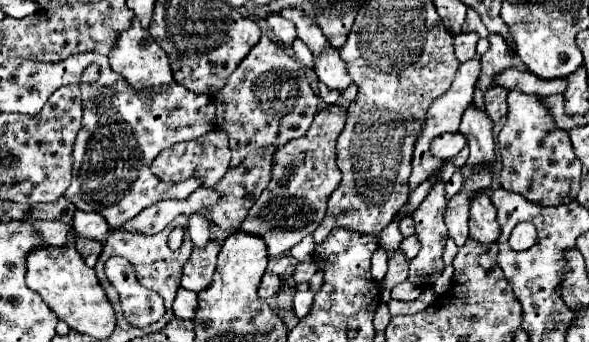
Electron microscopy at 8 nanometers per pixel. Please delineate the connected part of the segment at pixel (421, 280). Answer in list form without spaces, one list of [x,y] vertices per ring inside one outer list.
[[[433,172],[433,176],[429,178],[433,182],[429,196],[425,196],[423,204],[419,204],[419,208],[411,214],[415,220],[415,234],[421,240],[421,250],[419,254],[409,262],[409,282],[419,286],[419,288],[431,288],[433,282],[441,276],[445,264],[441,260],[443,256],[443,246],[445,246],[445,238],[447,238],[447,228],[443,222],[443,214],[447,208],[447,198],[445,198],[445,182],[439,178],[439,172]]]

